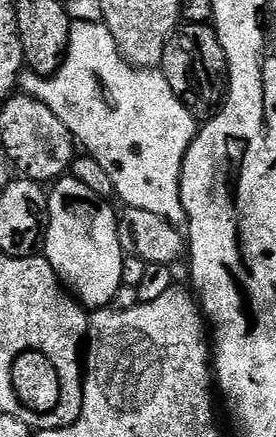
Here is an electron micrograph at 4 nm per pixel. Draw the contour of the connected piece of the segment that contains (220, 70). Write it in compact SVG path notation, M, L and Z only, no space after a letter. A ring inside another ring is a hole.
M185 24L166 42L164 57L160 63L170 90L190 110L197 121L204 122L220 111L228 86L228 59L216 37L215 27L207 24Z

